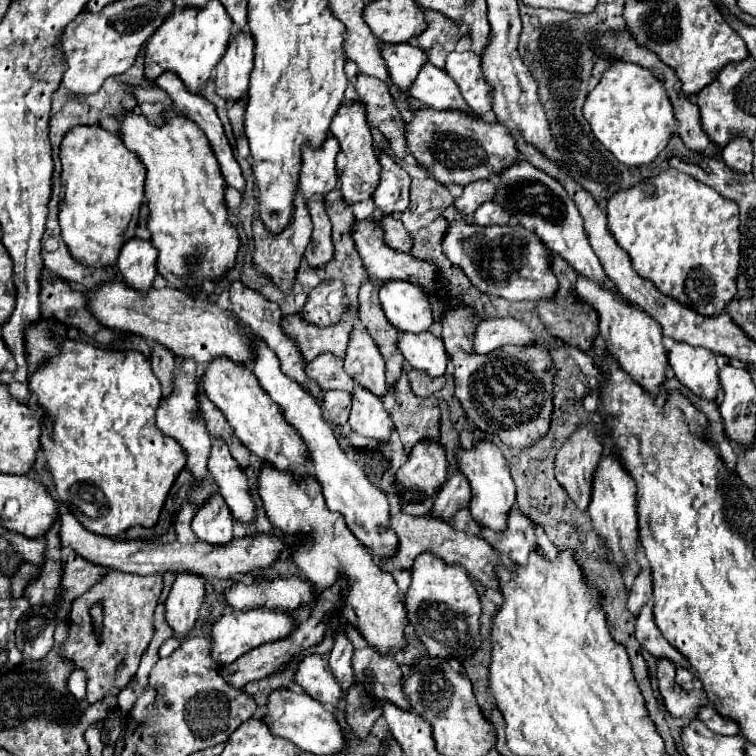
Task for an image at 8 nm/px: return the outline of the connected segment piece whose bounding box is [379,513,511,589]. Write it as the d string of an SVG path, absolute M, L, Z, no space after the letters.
M397 513L397 515L393 515L389 519L389 527L385 527L385 529L395 531L395 535L399 539L399 545L397 545L397 549L395 549L395 553L391 557L385 557L385 559L379 561L383 571L395 571L395 569L411 571L413 569L413 563L415 563L415 557L419 557L419 553L431 551L433 555L437 555L439 559L443 559L447 565L459 565L459 567L463 567L471 577L479 579L485 587L499 589L499 583L497 583L497 575L493 571L493 565L499 559L501 559L503 565L511 565L511 561L507 561L507 557L499 555L481 537L455 531L451 525L447 525L445 521L439 521L439 519L413 517L413 515L407 515L407 513Z

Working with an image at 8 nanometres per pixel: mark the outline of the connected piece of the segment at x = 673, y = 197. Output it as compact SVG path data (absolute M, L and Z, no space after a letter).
M667 169L629 189L613 193L607 201L607 221L617 243L629 253L633 269L641 277L653 281L661 293L701 315L717 315L733 299L739 269L739 209L735 201L721 197L717 191L701 185L687 173Z

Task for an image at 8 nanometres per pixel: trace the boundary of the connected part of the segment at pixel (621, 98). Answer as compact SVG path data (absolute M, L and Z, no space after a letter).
M615 59L605 69L597 87L587 95L583 117L591 125L599 143L611 151L617 161L629 167L651 163L665 149L671 133L677 129L673 107L663 83L657 81L649 69L621 59Z

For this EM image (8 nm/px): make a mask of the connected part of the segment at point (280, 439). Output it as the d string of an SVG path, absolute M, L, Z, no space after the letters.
M215 357L209 361L203 379L201 389L205 397L221 409L227 423L233 427L235 435L241 439L241 443L255 453L263 463L271 463L273 467L281 471L291 471L295 475L307 475L305 459L307 459L307 447L297 435L297 431L283 421L283 413L277 403L271 401L271 397L261 389L257 383L257 377L247 369L243 363L235 363L227 357Z

